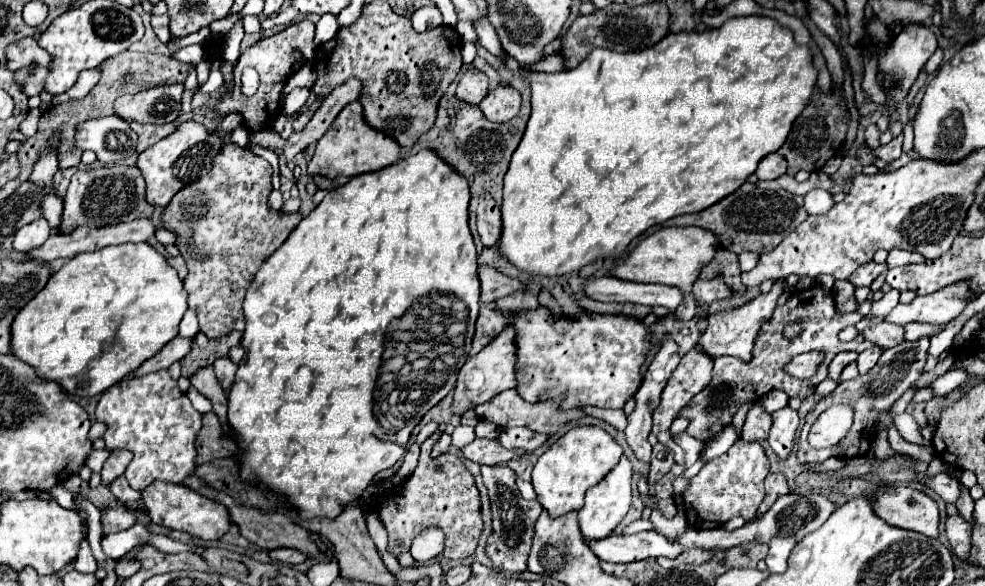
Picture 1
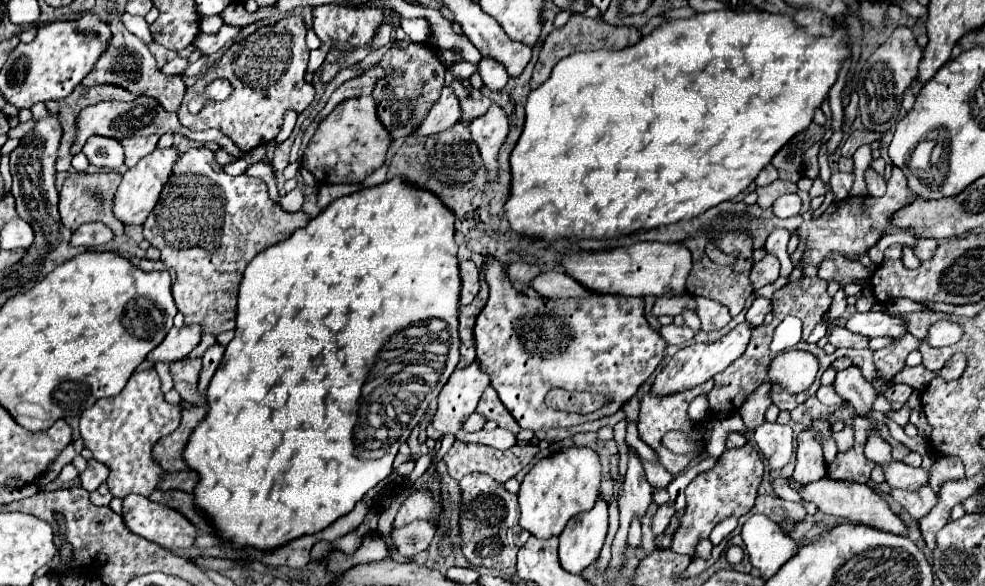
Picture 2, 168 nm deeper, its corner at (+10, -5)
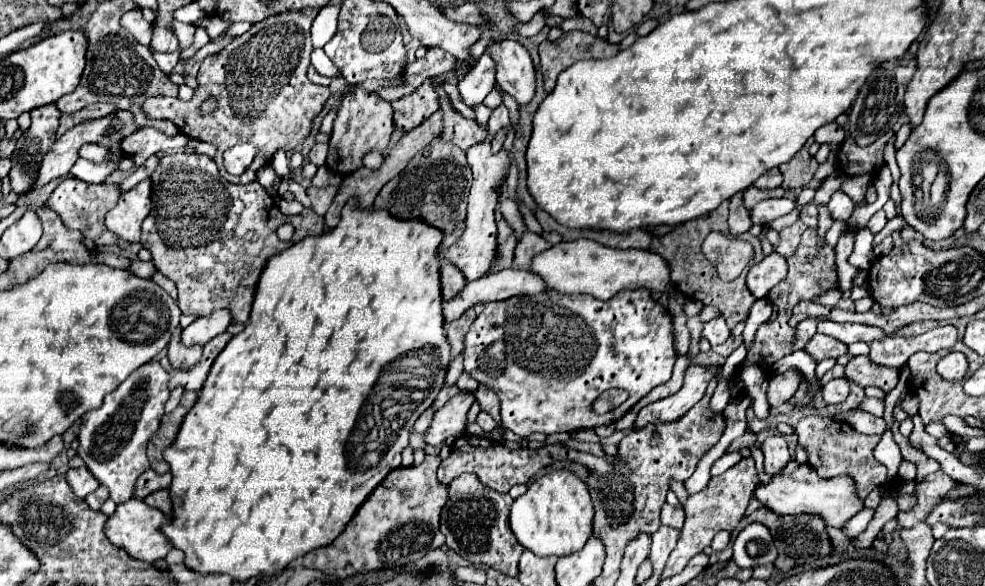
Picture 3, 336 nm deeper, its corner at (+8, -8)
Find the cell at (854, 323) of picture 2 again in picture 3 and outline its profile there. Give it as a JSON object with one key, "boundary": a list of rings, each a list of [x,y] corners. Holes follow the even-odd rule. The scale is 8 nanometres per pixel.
{"boundary":[[[822,320],[818,324],[818,332],[838,338],[844,344],[852,344],[852,342],[872,342],[876,338],[882,338],[884,332],[874,328],[874,326],[864,326],[864,324],[838,324],[838,322],[830,322],[830,320]]]}

